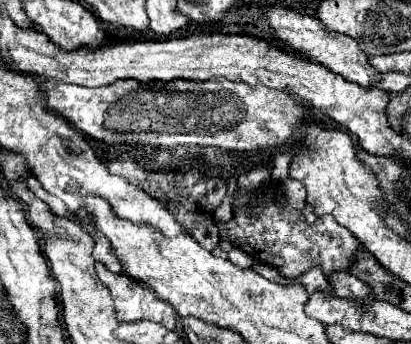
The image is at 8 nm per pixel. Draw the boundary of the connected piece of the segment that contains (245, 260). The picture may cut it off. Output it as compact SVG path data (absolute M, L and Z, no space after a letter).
M234 247L234 249L228 253L228 259L230 259L232 263L236 263L238 267L244 267L244 269L250 268L254 262L254 257L248 255L240 249L240 247Z

